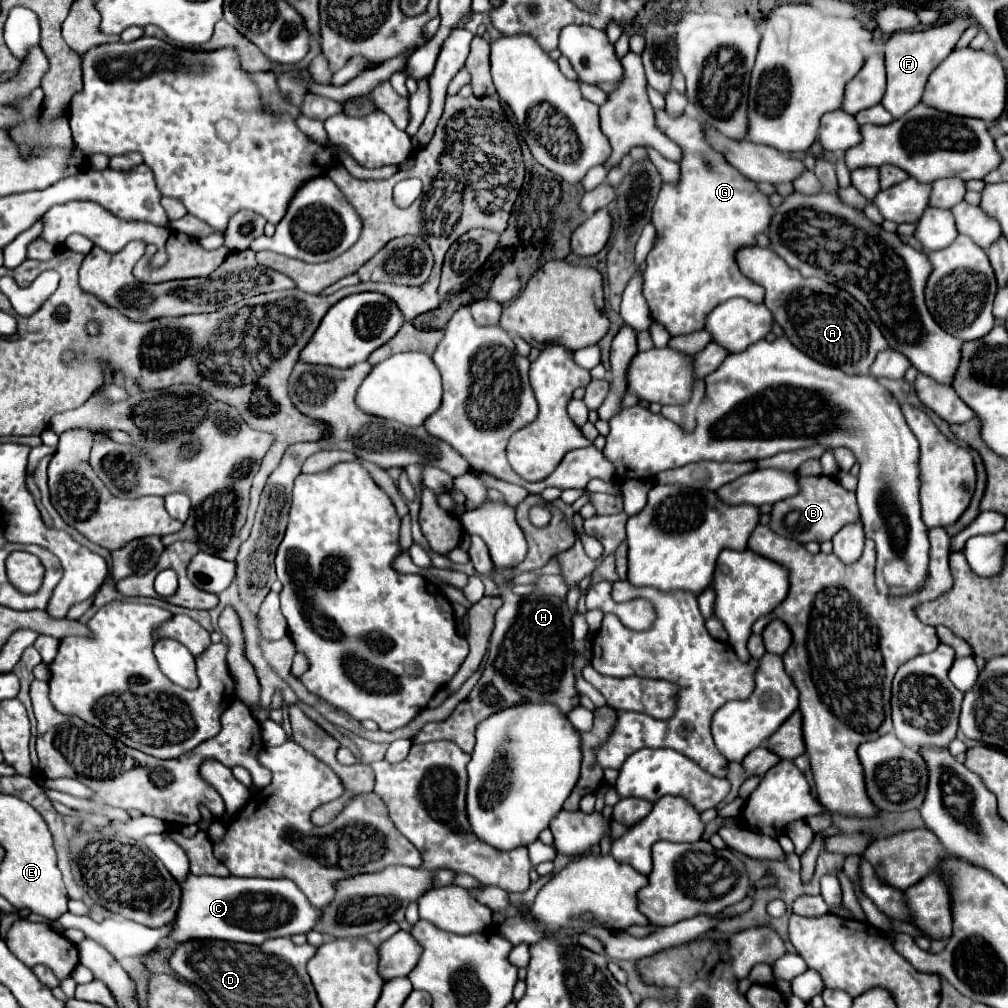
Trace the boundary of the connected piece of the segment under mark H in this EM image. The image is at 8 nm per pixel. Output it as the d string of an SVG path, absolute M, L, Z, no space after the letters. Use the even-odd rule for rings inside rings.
M472 535L472 547L468 551L474 569L480 575L490 575L492 581L500 587L500 597L504 605L496 613L496 627L490 639L490 649L484 665L484 673L468 699L464 699L448 719L426 723L420 733L412 739L416 743L430 741L452 741L462 747L466 753L474 749L474 729L478 721L490 717L490 713L498 713L498 709L506 709L516 705L516 701L550 701L558 705L564 713L572 711L578 705L578 689L576 675L572 671L572 659L576 651L572 647L572 615L562 597L554 595L526 595L520 597L512 593L512 585L504 579L488 553L482 537ZM494 689L500 693L500 703L494 703Z

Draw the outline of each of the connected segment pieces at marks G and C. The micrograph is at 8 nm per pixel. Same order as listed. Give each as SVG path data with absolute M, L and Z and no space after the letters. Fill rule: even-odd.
M664 109L654 111L658 129L668 135L680 149L680 179L676 183L664 183L660 195L654 205L652 225L656 229L656 243L646 259L644 277L644 299L650 307L652 319L660 323L672 337L686 335L704 329L708 313L730 297L744 297L752 303L764 301L764 289L742 275L736 263L736 253L742 247L754 247L756 235L765 233L774 217L774 207L770 199L758 189L758 185L746 179L740 171L736 171L720 151L716 151L704 133L704 123L688 117L688 115L670 115Z
M188 873L188 877L182 881L182 903L168 939L172 945L178 945L190 939L204 939L204 937L232 941L232 943L262 945L268 939L290 937L294 933L308 933L318 923L318 911L320 909L314 909L306 901L306 897L302 897L302 891L294 885L294 881L254 879L254 877L234 877L234 875L232 877L214 877L214 875L196 877Z

